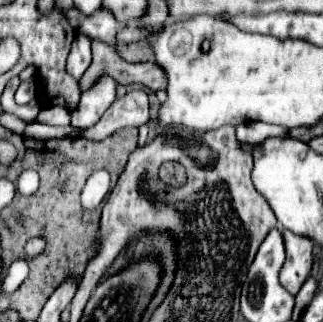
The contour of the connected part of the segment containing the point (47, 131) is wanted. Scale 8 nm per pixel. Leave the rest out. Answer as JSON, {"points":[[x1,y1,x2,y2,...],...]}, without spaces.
{"points":[[30,123,26,127,26,137,34,137,34,139,56,139,60,137,60,131,56,127,44,125,44,123]]}

